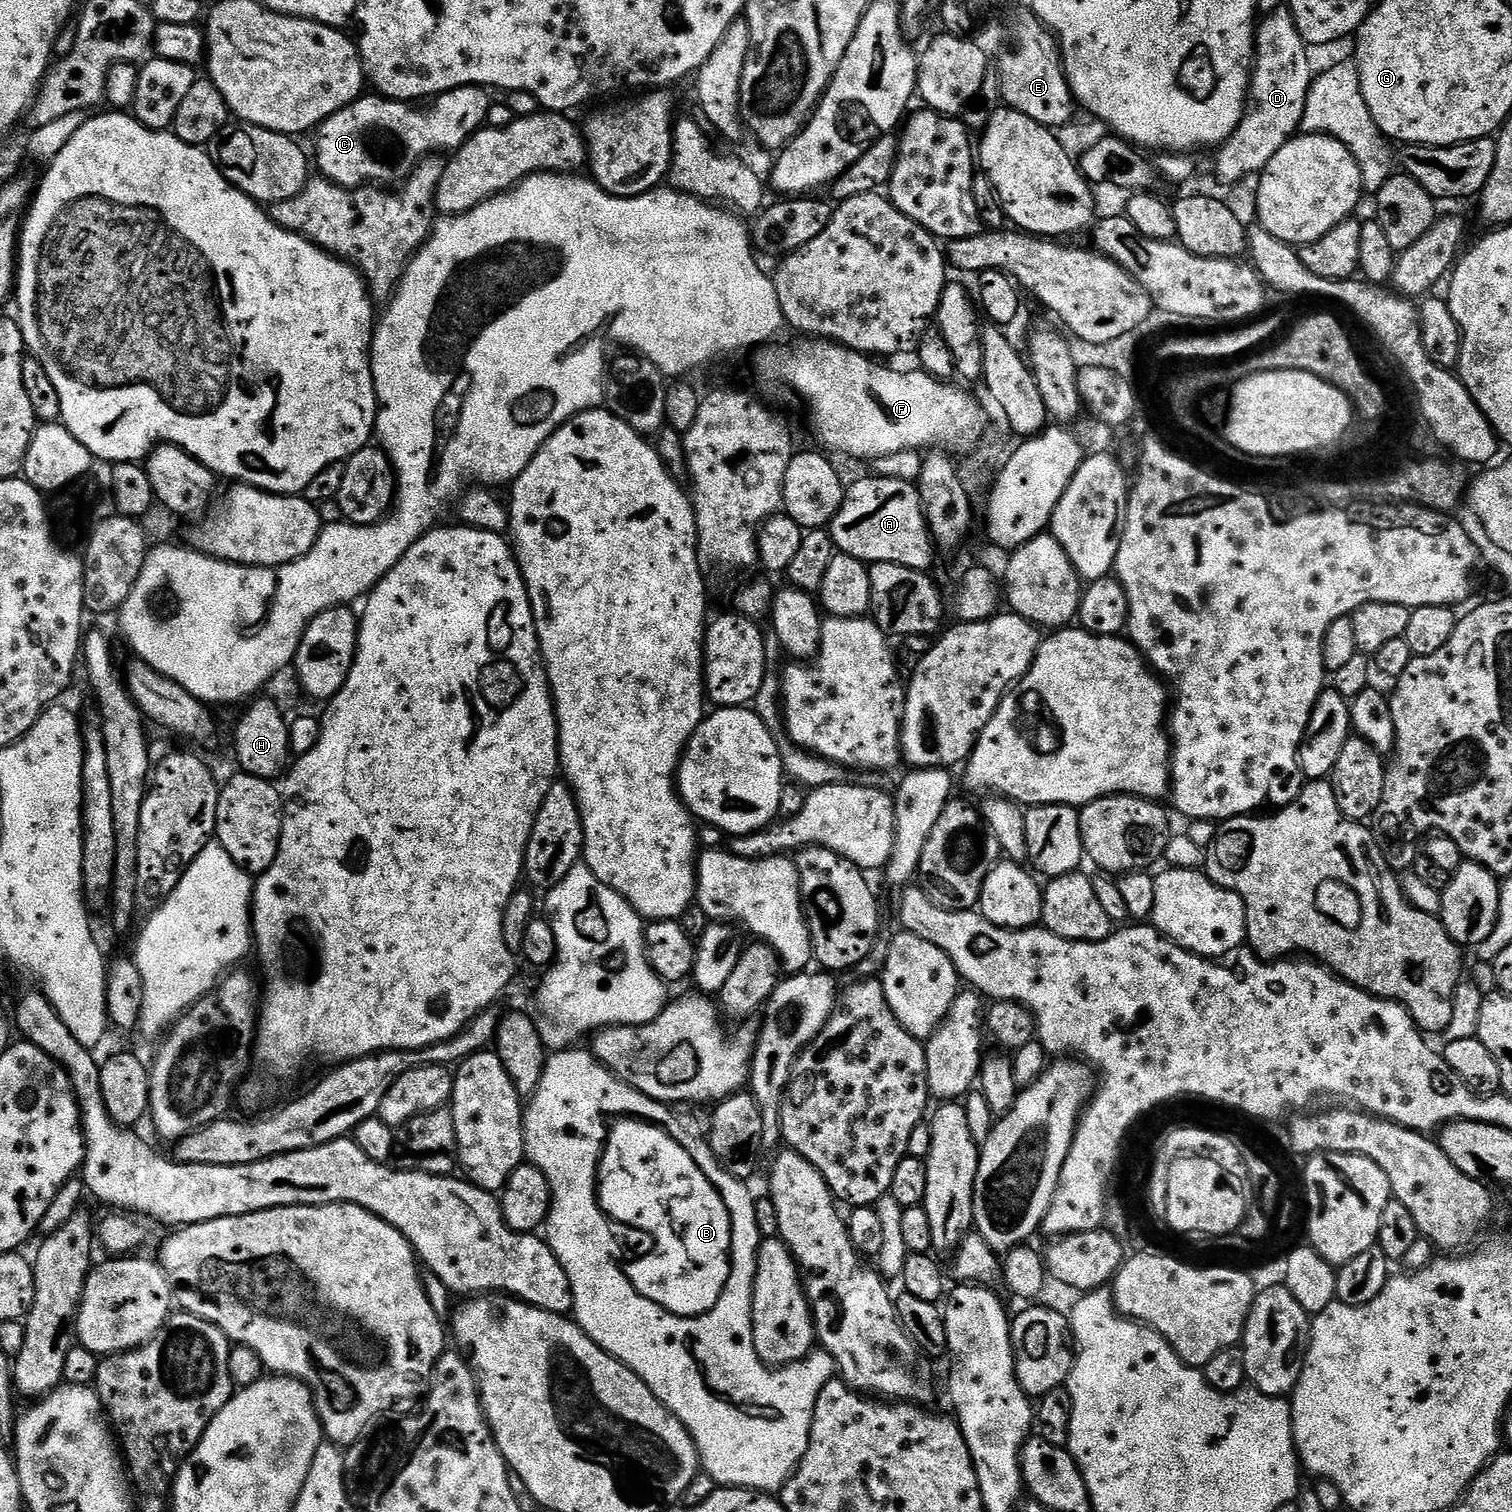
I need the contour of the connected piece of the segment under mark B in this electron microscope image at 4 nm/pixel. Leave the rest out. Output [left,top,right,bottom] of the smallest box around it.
[602,1111,732,1318]

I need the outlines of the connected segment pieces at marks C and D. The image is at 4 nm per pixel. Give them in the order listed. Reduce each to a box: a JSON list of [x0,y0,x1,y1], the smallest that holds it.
[[314,84,492,188],[1214,21,1314,186]]

